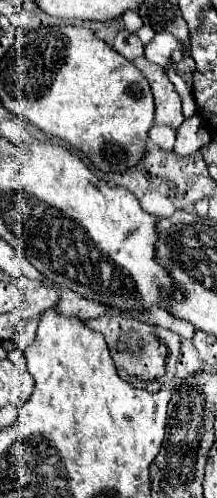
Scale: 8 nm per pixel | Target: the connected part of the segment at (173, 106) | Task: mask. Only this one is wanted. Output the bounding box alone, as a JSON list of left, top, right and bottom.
[134,58,184,130]

